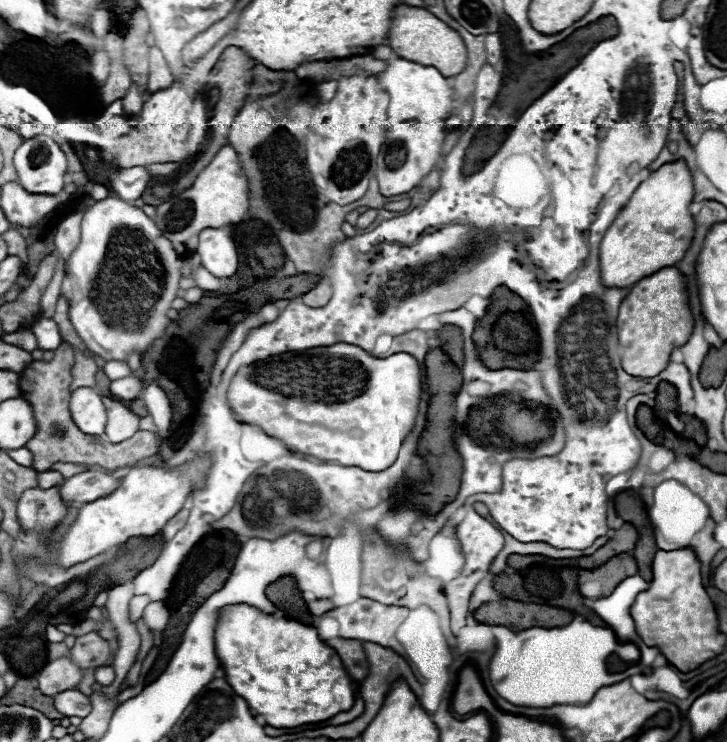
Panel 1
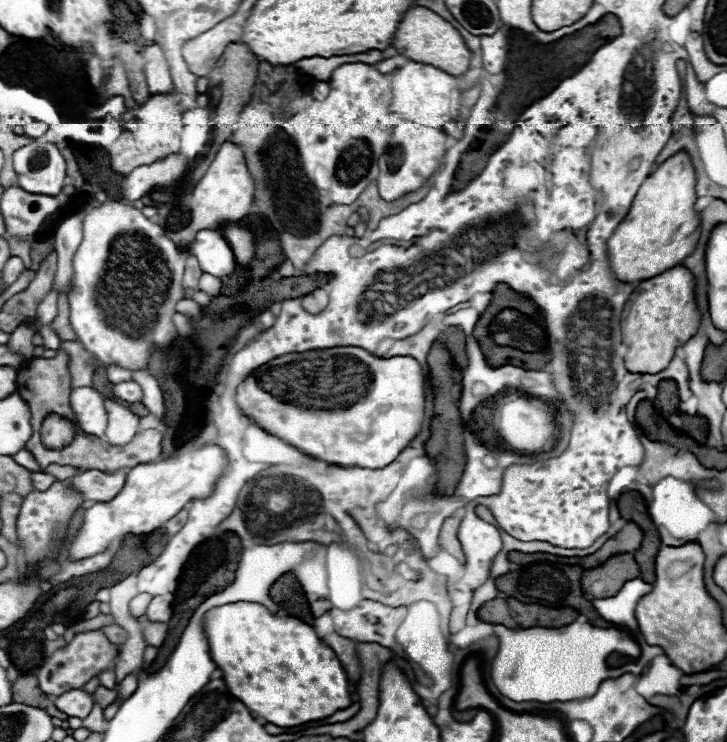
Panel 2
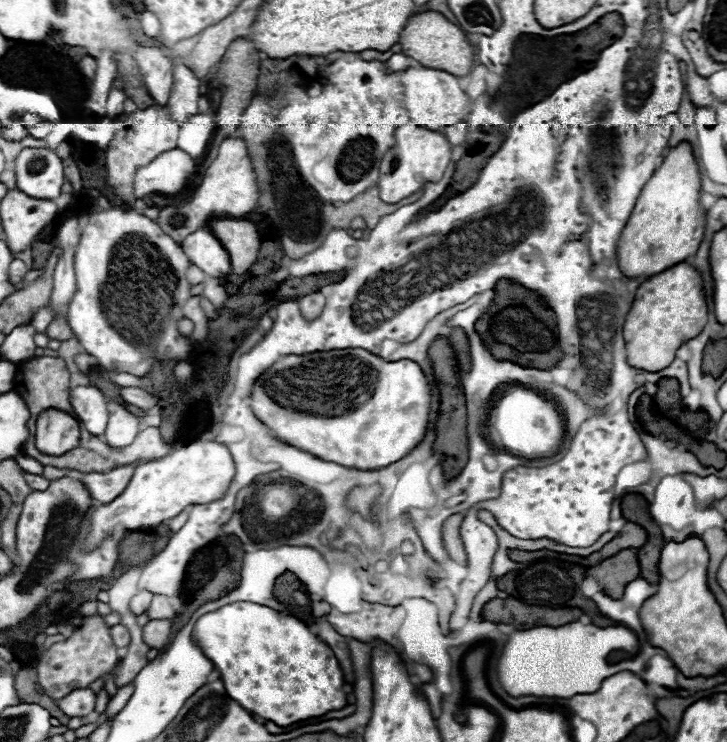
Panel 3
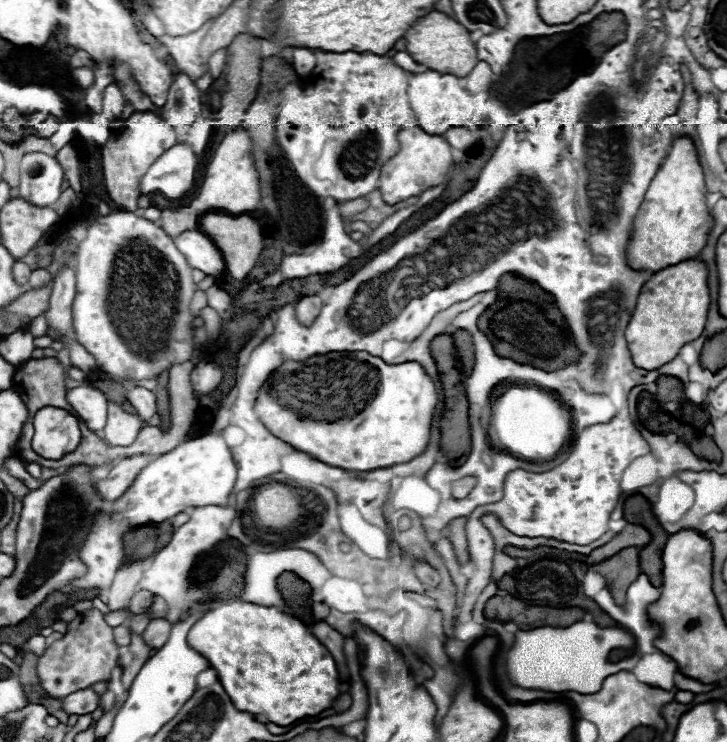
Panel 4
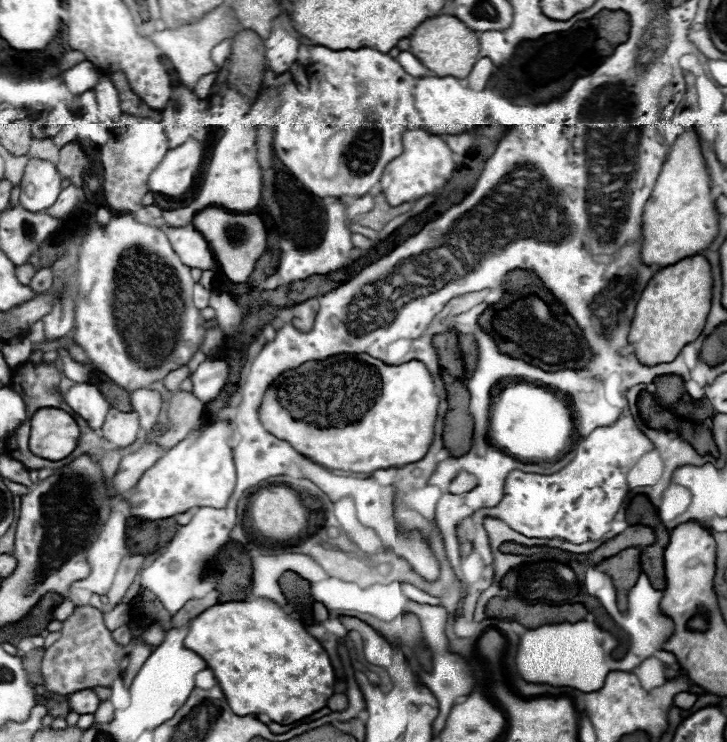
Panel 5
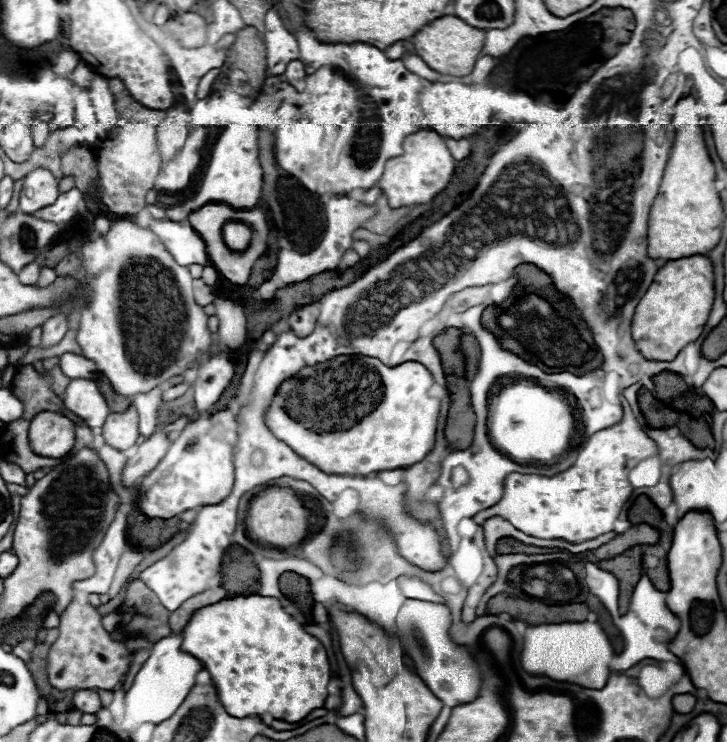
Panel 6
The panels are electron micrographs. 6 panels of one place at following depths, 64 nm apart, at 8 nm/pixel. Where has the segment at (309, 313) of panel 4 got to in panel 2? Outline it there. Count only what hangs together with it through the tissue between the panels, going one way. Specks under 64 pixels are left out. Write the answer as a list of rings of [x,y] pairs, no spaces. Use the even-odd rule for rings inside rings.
[[[318,288],[318,290],[314,290],[314,292],[306,294],[306,296],[302,296],[302,306],[304,306],[308,312],[312,312],[312,314],[324,310],[326,304],[328,304],[328,292],[322,290],[322,288]]]

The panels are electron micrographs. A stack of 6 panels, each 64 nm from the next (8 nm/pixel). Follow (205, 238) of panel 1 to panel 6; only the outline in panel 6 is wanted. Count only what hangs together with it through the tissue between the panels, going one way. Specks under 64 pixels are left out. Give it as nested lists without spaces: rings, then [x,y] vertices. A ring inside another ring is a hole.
[[[154,220],[150,230],[160,236],[164,246],[170,250],[174,260],[182,266],[200,264],[208,266],[210,258],[206,252],[206,244],[200,234],[186,222],[170,222],[170,220]]]

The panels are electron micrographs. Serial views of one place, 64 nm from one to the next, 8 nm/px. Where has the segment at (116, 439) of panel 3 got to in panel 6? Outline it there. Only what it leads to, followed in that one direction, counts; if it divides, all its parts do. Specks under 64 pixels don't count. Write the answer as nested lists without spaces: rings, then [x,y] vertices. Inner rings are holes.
[[[130,406],[126,412],[110,412],[106,424],[102,426],[102,436],[108,446],[116,450],[128,450],[136,444],[138,432],[138,412]]]

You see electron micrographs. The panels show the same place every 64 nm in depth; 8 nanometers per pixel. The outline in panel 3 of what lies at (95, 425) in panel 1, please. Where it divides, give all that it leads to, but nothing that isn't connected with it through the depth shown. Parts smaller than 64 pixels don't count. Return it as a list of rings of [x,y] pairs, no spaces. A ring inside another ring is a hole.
[[[78,386],[70,390],[70,404],[74,408],[76,420],[94,436],[102,436],[108,422],[106,398],[94,386]]]

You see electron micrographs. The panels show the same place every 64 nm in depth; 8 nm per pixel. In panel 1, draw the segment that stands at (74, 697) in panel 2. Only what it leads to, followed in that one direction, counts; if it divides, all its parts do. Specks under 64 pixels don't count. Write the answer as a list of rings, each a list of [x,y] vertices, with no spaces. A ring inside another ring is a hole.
[[[74,688],[70,692],[60,692],[58,696],[54,696],[54,706],[64,716],[84,718],[90,712],[90,698]]]

